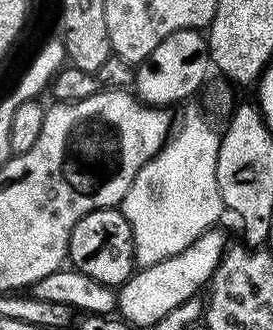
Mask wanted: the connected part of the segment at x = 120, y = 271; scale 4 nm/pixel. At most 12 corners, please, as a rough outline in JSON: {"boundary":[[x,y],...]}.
{"boundary":[[121,209],[93,210],[72,228],[68,262],[117,288],[134,275]]}

